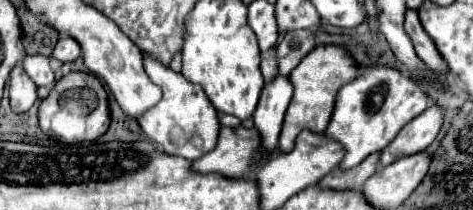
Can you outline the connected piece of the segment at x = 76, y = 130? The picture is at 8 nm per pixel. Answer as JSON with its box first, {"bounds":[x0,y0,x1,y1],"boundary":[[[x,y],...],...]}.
{"bounds":[39,73,109,143],"boundary":[[[69,73],[59,79],[49,97],[39,105],[39,127],[61,143],[83,143],[99,139],[109,127],[109,103],[103,85],[89,73]]]}

